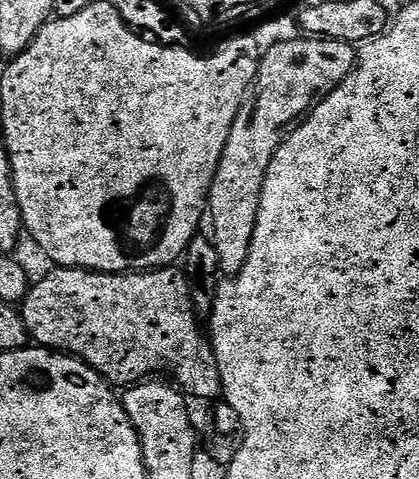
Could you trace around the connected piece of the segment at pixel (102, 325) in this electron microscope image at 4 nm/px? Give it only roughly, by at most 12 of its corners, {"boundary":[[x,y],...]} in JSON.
{"boundary":[[50,270],[37,346],[111,385],[221,396],[185,270]]}

